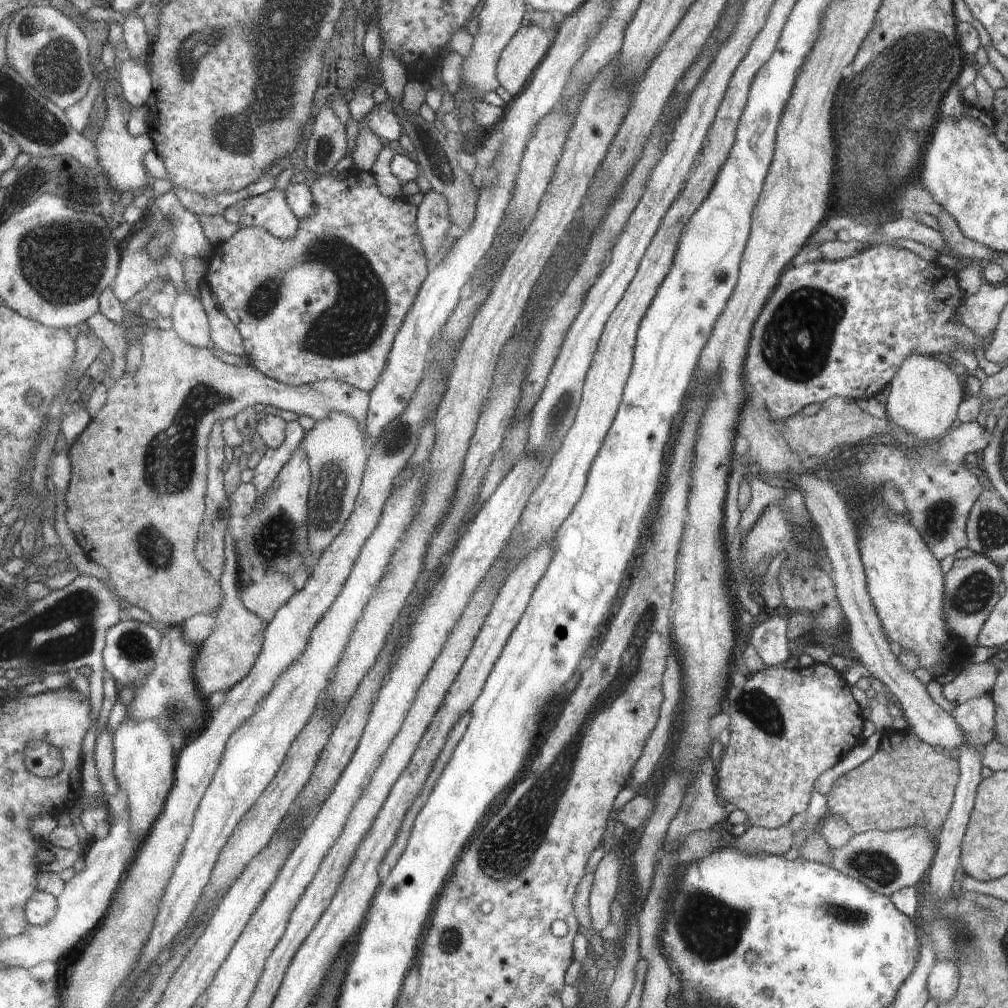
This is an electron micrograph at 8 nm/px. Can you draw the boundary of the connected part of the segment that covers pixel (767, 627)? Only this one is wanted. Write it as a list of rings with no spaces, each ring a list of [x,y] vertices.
[[[782,606],[771,612],[768,619],[753,630],[750,642],[766,667],[779,667],[791,656],[786,639],[788,610]]]

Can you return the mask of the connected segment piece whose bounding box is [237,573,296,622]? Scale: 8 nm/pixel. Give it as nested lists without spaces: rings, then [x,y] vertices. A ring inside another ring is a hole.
[[[268,573],[265,580],[237,590],[244,608],[255,612],[264,622],[274,618],[276,611],[296,592],[291,580],[280,573]]]

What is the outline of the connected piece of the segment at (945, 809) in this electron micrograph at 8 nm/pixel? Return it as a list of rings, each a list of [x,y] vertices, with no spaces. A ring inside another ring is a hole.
[[[912,729],[886,730],[876,753],[858,767],[840,776],[827,794],[827,808],[832,815],[840,815],[852,827],[854,834],[878,829],[895,831],[908,827],[924,827],[931,833],[931,839],[938,844],[937,836],[954,806],[955,788],[959,782],[959,761],[957,756],[944,750],[936,750],[923,741]]]

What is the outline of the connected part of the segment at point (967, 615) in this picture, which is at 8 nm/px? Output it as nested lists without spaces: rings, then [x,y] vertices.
[[[975,553],[965,559],[956,559],[945,575],[946,592],[943,612],[946,614],[947,628],[969,648],[977,646],[978,638],[984,628],[988,614],[998,605],[1000,588],[1000,570],[986,555]]]

